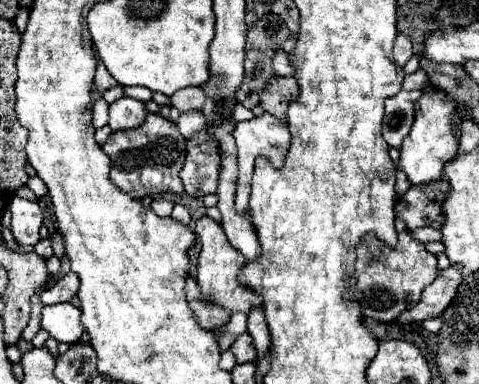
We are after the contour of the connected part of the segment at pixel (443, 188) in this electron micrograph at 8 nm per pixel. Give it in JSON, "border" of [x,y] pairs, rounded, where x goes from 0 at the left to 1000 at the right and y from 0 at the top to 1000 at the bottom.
{"border":[[[902,471],[898,482],[860,482],[827,529],[827,560],[856,602],[889,591],[923,555],[923,523],[935,503],[931,471]]]}

